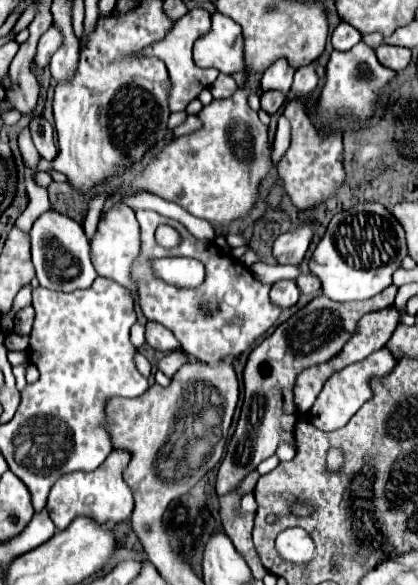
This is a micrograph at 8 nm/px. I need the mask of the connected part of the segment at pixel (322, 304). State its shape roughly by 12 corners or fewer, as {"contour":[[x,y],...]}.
{"contour":[[318,296],[250,352],[220,496],[276,452],[296,449],[298,372],[334,358],[364,302]]}

